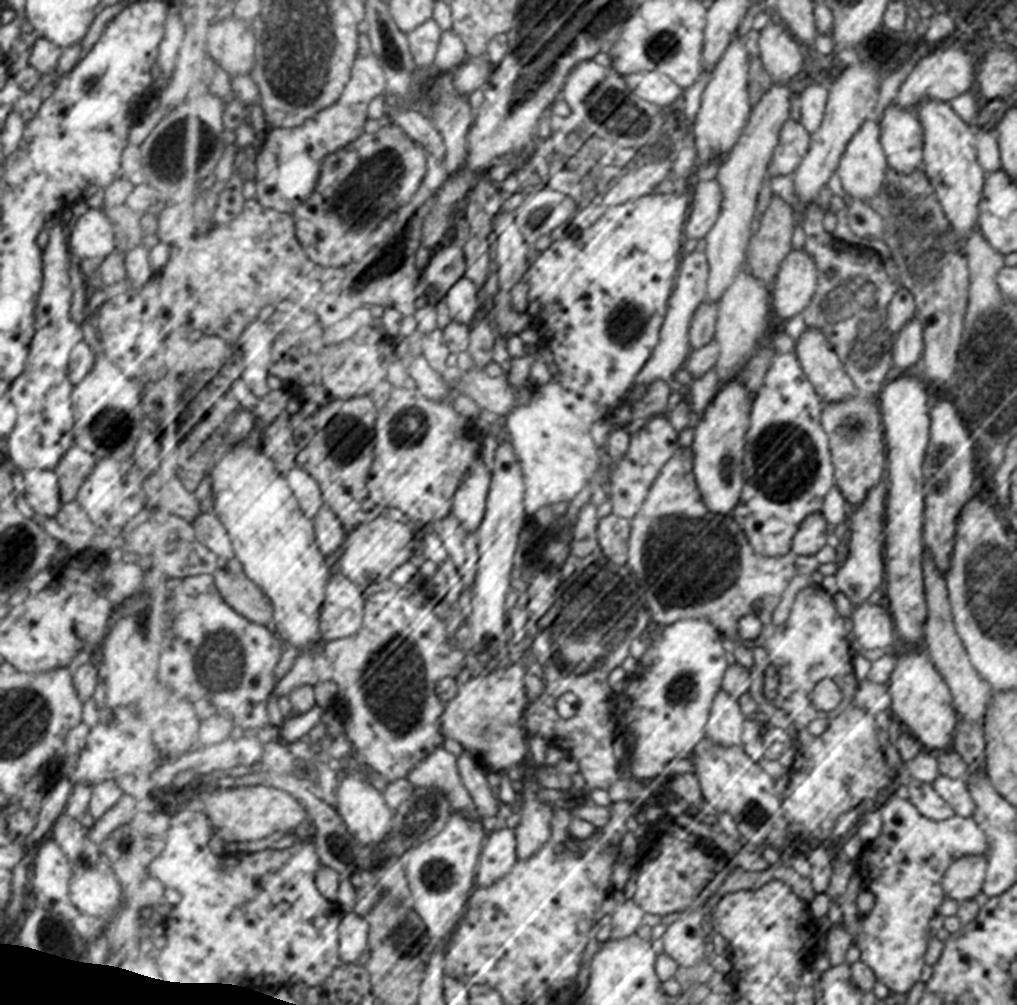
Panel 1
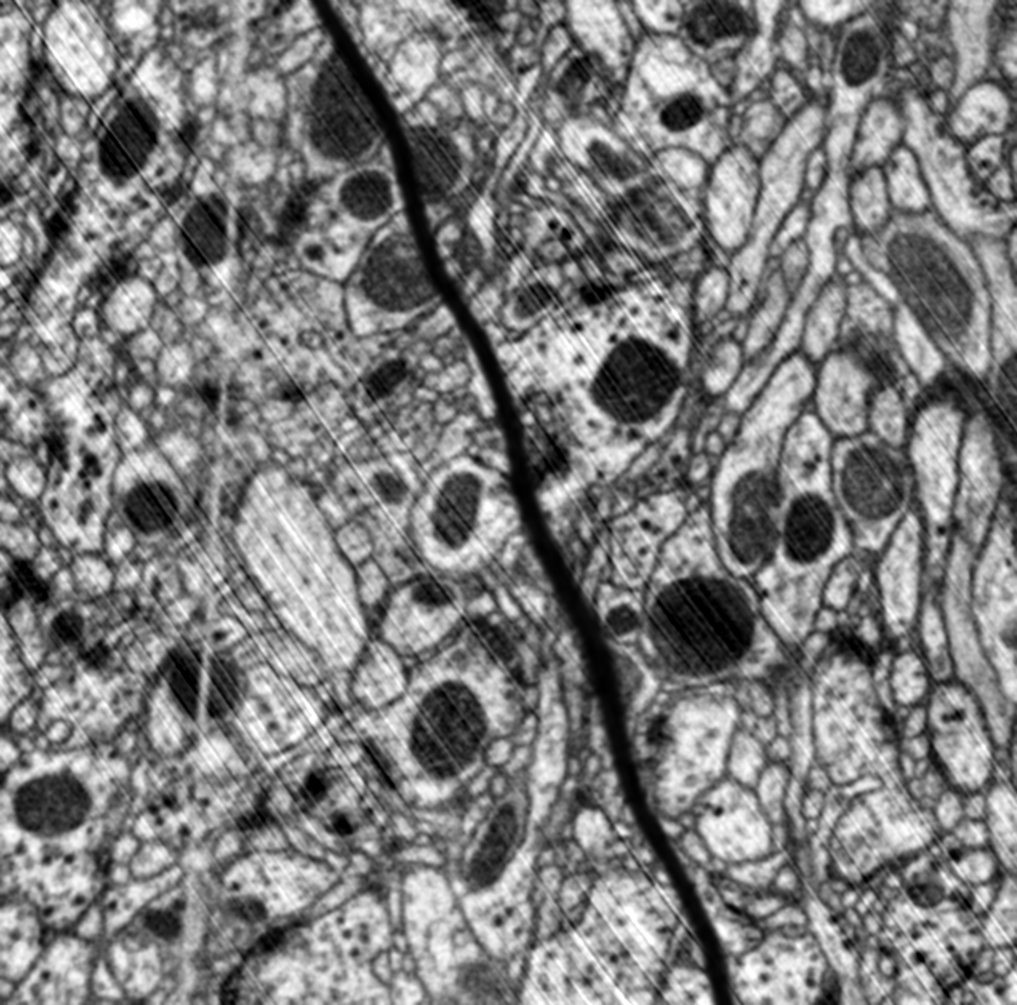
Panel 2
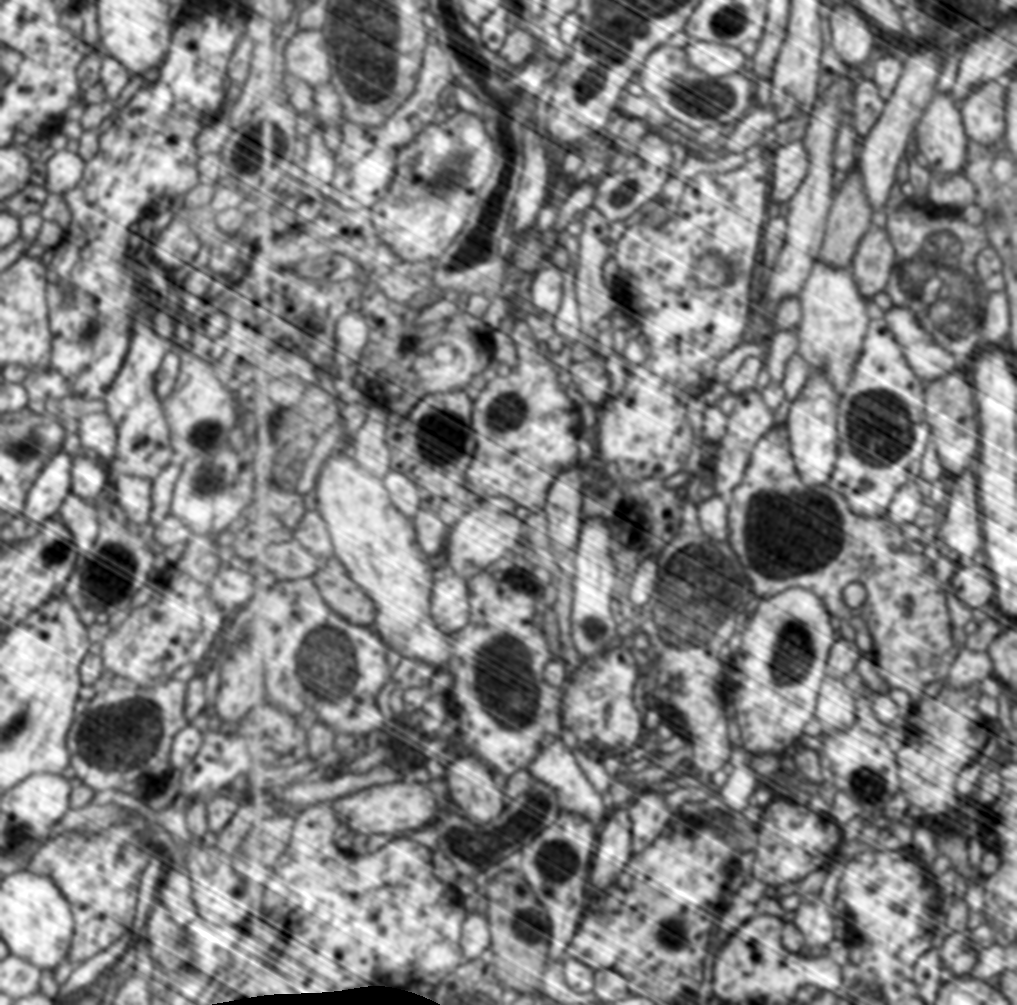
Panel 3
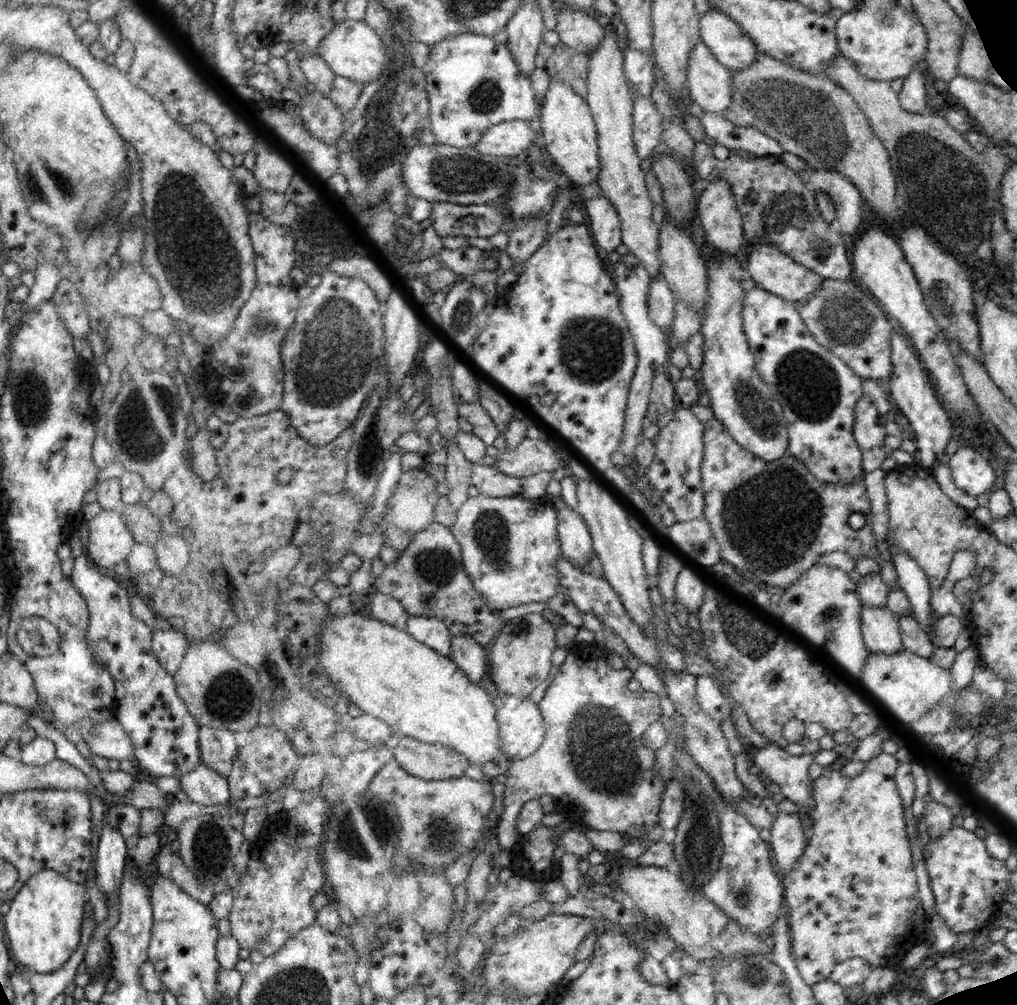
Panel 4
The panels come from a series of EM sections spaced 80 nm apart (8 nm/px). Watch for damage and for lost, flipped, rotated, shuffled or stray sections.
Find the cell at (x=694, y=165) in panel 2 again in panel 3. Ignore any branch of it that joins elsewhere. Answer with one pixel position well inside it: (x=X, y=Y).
(x=718, y=60)

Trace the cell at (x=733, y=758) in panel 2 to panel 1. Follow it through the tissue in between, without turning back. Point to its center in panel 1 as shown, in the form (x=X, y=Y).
(x=727, y=720)

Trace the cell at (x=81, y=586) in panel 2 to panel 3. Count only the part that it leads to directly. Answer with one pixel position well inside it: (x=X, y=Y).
(x=133, y=494)

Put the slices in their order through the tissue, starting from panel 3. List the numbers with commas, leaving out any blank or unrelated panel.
3, 1, 4, 2

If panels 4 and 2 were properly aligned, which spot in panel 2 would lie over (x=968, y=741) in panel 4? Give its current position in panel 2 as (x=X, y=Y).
(x=771, y=914)

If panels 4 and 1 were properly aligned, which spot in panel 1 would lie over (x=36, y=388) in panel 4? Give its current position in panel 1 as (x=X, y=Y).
(x=103, y=69)

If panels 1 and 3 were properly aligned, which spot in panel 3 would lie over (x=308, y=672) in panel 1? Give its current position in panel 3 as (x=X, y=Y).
(x=415, y=667)

